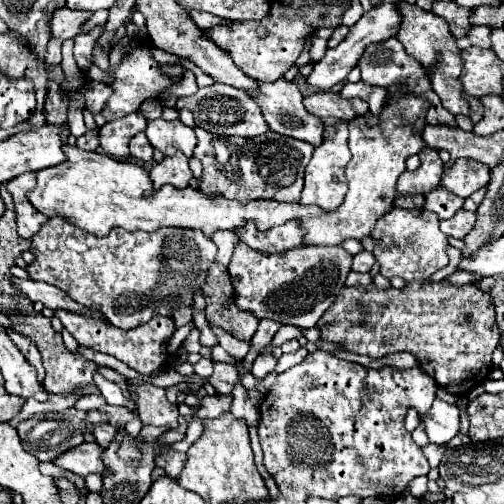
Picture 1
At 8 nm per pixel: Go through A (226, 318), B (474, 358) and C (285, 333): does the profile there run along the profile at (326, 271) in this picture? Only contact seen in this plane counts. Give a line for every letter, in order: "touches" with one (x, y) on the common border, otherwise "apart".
A: touches (234, 297)
B: touches (330, 304)
C: touches (293, 326)

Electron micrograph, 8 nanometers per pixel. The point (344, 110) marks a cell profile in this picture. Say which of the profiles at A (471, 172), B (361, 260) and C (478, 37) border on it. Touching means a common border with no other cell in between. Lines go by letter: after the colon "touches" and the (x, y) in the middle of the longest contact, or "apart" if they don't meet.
A: apart
B: apart
C: apart

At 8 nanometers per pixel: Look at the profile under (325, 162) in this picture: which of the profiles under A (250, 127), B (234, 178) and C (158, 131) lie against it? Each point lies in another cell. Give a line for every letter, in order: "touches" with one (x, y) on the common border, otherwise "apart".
A: apart
B: touches (304, 174)
C: apart

